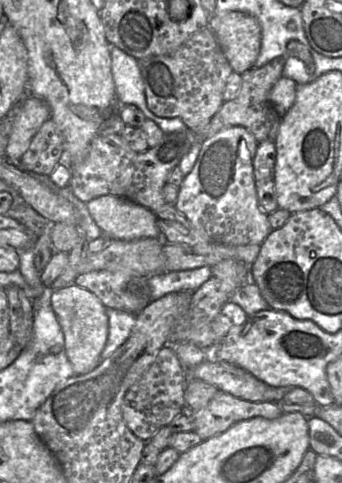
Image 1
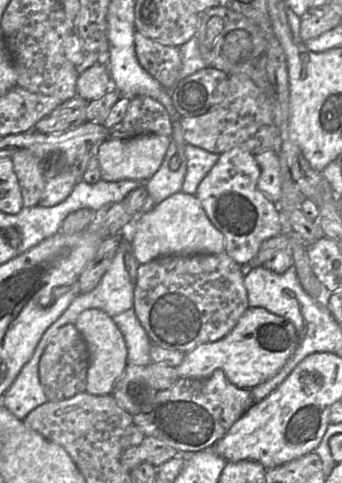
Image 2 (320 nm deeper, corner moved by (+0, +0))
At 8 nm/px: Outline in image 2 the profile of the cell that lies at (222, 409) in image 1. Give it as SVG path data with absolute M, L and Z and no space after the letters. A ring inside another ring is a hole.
M216 370L204 378L179 378L169 389L159 391L141 413L133 416L133 424L138 426L146 437L163 440L181 453L194 453L214 446L254 403L251 389L235 386L222 370Z

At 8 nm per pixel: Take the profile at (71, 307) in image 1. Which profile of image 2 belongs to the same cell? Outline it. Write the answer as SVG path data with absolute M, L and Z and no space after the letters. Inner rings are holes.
M100 309L83 311L74 325L85 339L89 350L90 364L87 373L86 393L92 395L111 394L128 365L127 347L121 331L113 319Z

